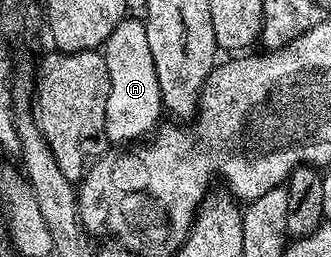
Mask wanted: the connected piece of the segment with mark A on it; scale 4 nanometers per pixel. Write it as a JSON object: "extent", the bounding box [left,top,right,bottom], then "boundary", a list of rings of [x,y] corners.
{"extent":[102,16,162,144],"boundary":[[[125,16],[118,28],[110,32],[103,44],[102,53],[106,68],[110,68],[110,100],[106,100],[106,136],[112,144],[132,144],[128,142],[142,137],[143,134],[151,135],[157,129],[161,121],[160,114],[162,115],[158,72],[154,72],[154,56],[150,56],[150,43],[146,40],[143,21],[136,16]]]}

